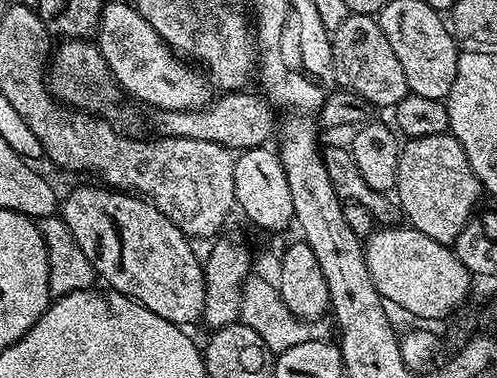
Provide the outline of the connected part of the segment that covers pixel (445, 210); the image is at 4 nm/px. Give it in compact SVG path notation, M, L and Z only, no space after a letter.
M448 133L437 137L417 137L407 139L402 144L397 165L397 181L395 182L394 194L397 198L397 207L410 226L415 227L425 237L433 237L433 241L454 244L455 238L465 229L465 225L476 214L480 206L481 184L479 178L471 171L469 161L465 157L465 149L455 140L455 136Z

